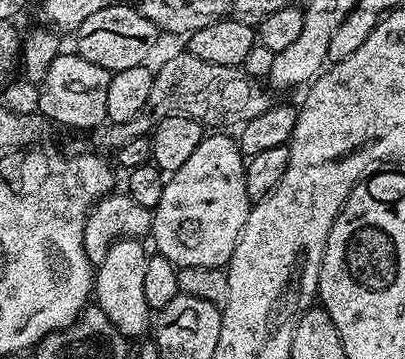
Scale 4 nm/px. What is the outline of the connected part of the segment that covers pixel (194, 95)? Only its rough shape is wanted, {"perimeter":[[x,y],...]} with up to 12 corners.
{"perimeter":[[187,49],[156,68],[135,119],[92,130],[101,151],[172,116],[250,121],[272,92],[238,66]]}

